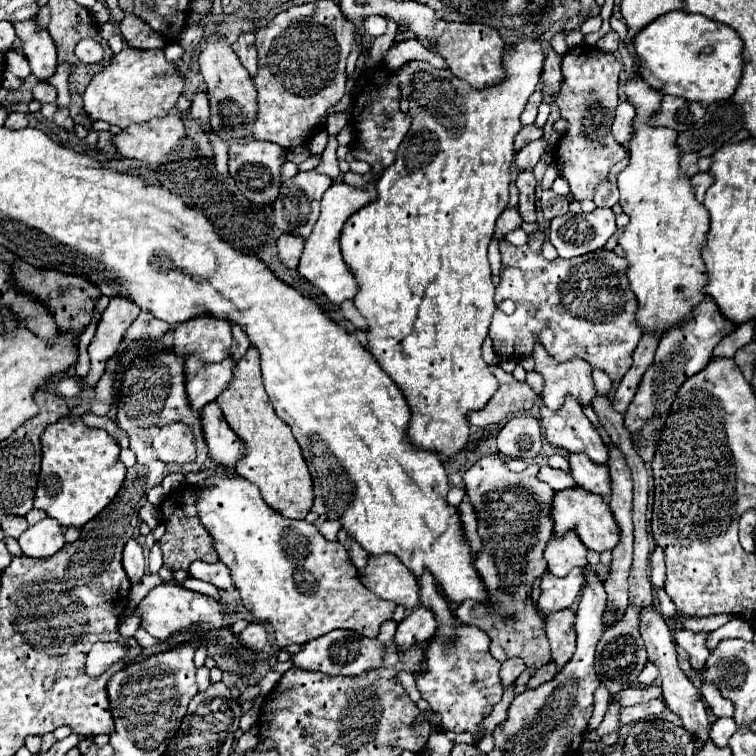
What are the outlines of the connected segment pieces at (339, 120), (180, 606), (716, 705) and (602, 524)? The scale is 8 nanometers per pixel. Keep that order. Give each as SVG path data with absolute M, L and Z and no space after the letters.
M333 113L333 115L329 115L325 129L327 129L329 135L337 135L347 123L349 123L349 121L347 121L347 115L345 115L345 113Z
M163 583L163 585L153 587L147 593L147 597L139 603L137 611L141 617L141 627L147 629L147 633L151 633L155 639L165 641L175 631L191 631L193 635L197 635L199 643L207 645L209 657L213 657L217 661L217 667L221 667L223 671L231 671L237 675L247 675L253 671L251 661L255 661L255 653L245 651L245 647L241 647L239 639L229 629L223 627L223 617L225 617L223 605L219 601L215 601L213 597L189 591L181 585Z
M711 697L711 701L713 701L713 705L711 705L711 711L717 715L717 717L731 717L733 715L733 703L731 701L727 701L727 699L713 699Z
M571 487L555 493L551 503L551 519L553 519L553 537L565 535L567 531L575 531L581 543L591 551L603 553L607 549L613 549L619 543L619 527L613 519L613 513L607 501L601 495L591 493L583 487Z

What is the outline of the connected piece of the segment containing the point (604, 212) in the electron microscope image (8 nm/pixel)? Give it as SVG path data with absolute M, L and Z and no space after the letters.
M595 209L591 213L567 213L551 221L549 239L559 257L573 259L577 255L601 249L617 231L611 209Z

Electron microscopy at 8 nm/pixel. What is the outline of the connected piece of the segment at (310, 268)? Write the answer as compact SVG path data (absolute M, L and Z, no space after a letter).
M375 181L367 183L365 187L349 187L345 183L333 183L327 193L321 199L321 215L311 231L311 235L305 241L305 249L299 261L297 271L301 273L301 277L305 277L309 283L313 283L317 289L321 289L335 305L341 305L347 299L353 299L357 293L357 283L353 273L349 271L349 267L345 265L343 257L341 257L341 249L339 249L339 237L341 237L341 229L345 225L345 221L357 213L361 207L369 205L371 201L377 199L375 193Z

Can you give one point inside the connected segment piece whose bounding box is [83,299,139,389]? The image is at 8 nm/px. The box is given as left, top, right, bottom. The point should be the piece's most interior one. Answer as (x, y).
(120, 314)

